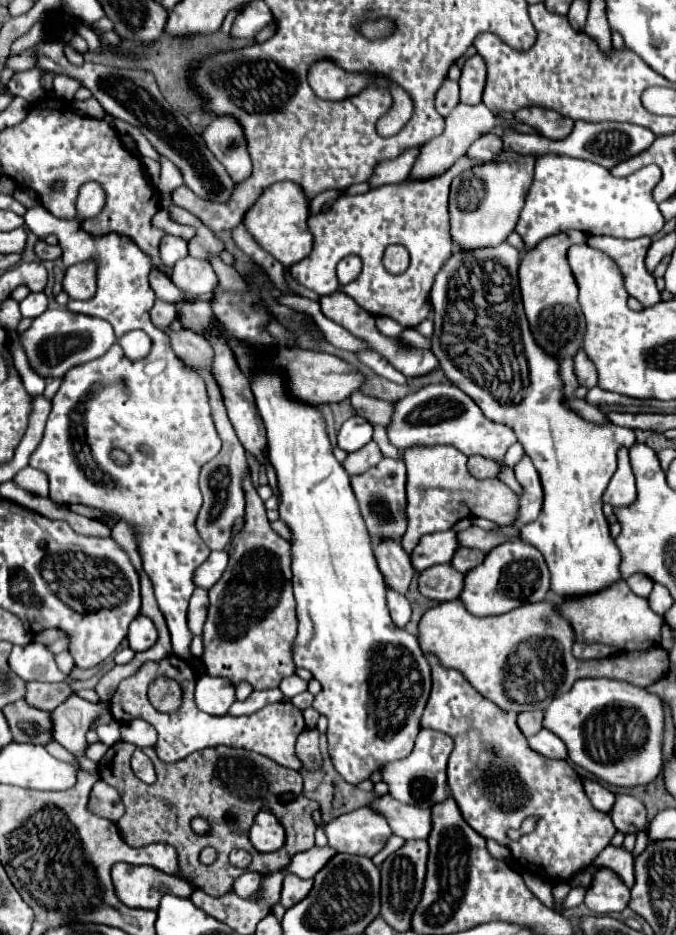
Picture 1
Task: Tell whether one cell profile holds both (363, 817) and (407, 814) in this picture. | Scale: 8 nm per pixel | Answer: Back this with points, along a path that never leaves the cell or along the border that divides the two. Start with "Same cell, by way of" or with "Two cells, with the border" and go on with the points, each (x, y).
Two cells, with the border (369, 805), (375, 807), (377, 811), (380, 811), (380, 814), (383, 814), (388, 819), (393, 835)

